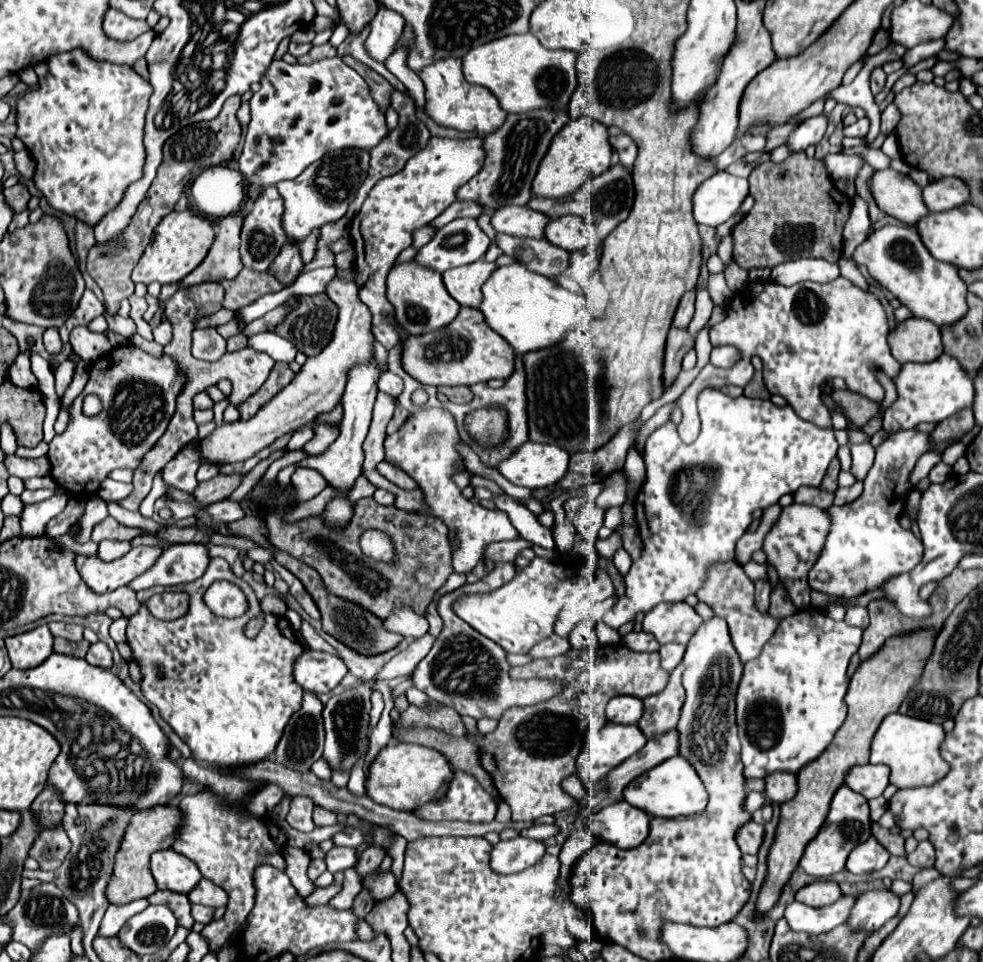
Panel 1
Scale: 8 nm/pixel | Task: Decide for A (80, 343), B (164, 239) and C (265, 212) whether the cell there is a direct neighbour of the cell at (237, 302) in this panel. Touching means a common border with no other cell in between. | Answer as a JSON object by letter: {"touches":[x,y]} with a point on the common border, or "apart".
{"A":"apart","B":"apart","C":{"touches":[255,269]}}

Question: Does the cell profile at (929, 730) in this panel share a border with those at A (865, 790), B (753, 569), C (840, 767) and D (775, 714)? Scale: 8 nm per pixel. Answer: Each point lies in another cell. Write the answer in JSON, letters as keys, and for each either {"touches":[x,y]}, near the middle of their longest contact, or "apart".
{"A":{"touches":[884,765]},"B":"apart","C":{"touches":[876,731]},"D":"apart"}

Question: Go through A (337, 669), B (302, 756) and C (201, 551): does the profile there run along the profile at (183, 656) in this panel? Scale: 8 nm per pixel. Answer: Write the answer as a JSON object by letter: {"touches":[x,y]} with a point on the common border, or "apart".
{"A":{"touches":[293,672]},"B":{"touches":[286,723]},"C":{"touches":[189,581]}}

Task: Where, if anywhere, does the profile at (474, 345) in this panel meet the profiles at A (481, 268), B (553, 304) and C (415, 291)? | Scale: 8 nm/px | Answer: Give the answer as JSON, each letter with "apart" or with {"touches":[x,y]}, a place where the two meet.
{"A":{"touches":[470,307]},"B":{"touches":[496,331]},"C":{"touches":[439,329]}}

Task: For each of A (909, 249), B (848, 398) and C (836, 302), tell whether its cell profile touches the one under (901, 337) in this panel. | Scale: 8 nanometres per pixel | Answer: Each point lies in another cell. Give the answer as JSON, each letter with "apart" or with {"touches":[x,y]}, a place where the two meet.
{"A":{"touches":[927,319]},"B":"apart","C":{"touches":[891,350]}}

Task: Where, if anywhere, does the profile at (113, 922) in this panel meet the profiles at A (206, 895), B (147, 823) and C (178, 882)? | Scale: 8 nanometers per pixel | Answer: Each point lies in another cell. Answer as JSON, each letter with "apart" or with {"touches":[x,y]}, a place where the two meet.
{"A":"apart","B":{"touches":[129,901]},"C":"apart"}

